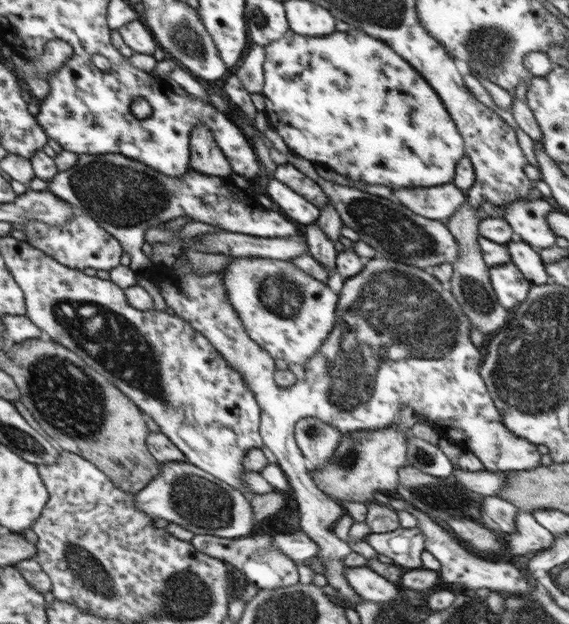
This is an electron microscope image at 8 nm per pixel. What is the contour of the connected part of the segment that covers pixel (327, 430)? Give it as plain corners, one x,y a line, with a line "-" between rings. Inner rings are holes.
316,417
300,418
294,430
295,442
302,456
312,463
316,470
328,466
328,460
342,441
340,435
342,433
336,427

